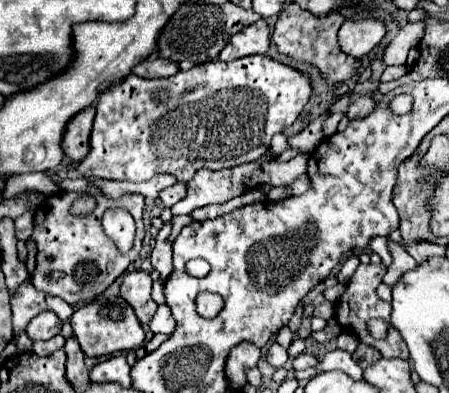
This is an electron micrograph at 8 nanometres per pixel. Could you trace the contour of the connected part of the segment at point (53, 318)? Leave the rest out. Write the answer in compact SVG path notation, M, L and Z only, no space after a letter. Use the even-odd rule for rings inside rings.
M42 311L38 313L26 327L26 333L32 341L38 339L52 339L54 335L58 335L62 329L62 321L58 319L58 315L54 311Z

